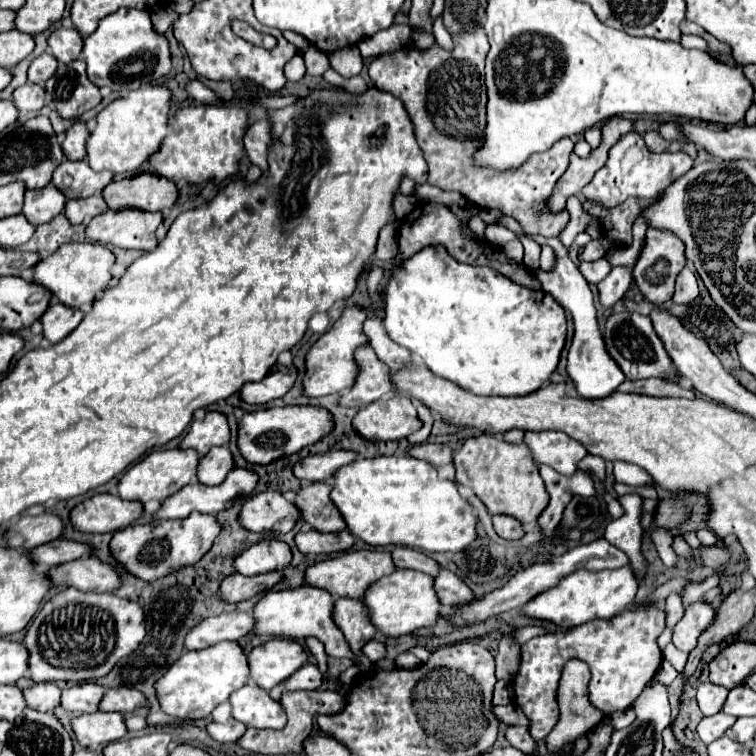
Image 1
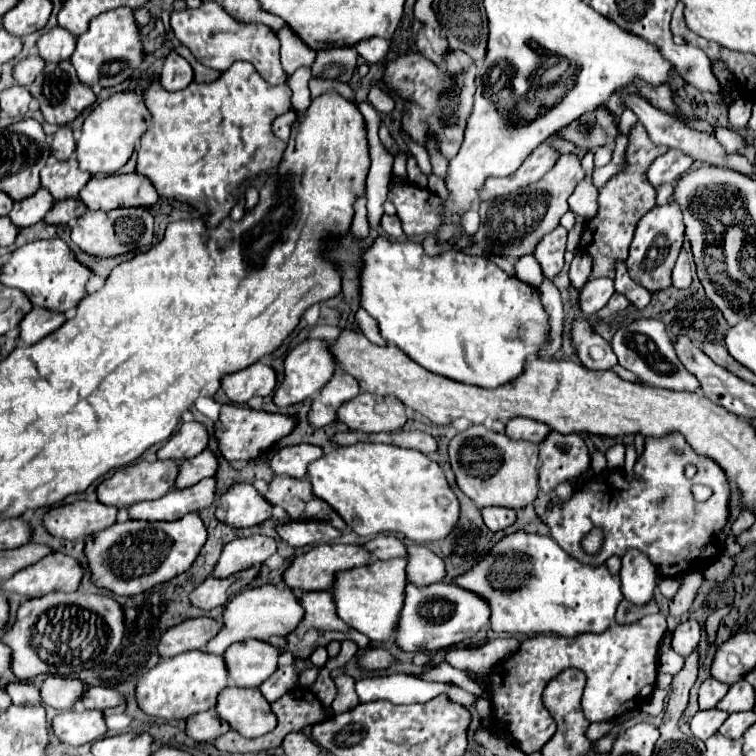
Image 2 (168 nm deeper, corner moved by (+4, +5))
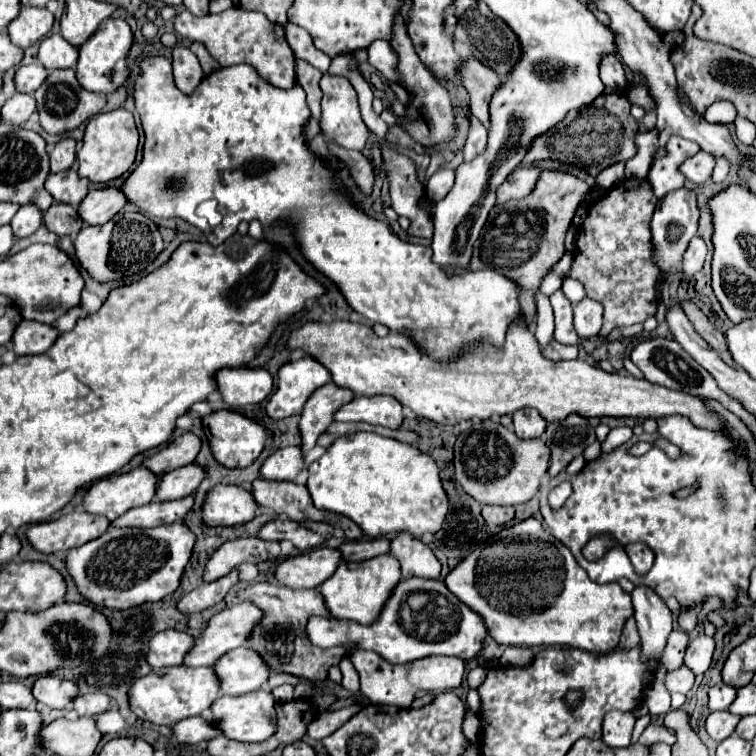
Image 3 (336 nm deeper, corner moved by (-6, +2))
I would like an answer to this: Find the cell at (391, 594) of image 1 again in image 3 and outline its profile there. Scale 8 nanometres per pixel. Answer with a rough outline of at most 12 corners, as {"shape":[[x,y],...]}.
{"shape":[[392,555],[342,561],[324,585],[330,615],[370,625],[398,581]]}

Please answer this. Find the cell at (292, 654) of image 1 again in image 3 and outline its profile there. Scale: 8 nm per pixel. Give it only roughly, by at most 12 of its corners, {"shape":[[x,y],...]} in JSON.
{"shape":[[248,647],[224,653],[214,671],[222,695],[256,691],[268,667]]}

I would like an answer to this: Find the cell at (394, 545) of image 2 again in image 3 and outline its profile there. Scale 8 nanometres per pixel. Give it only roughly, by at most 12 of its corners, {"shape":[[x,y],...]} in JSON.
{"shape":[[388,539],[348,541],[338,549],[344,561],[388,553]]}

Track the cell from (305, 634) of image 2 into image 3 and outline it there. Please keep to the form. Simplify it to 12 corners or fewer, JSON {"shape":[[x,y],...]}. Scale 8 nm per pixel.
{"shape":[[254,583],[236,595],[264,613],[250,633],[270,671],[322,683],[346,647],[314,653],[316,589]]}

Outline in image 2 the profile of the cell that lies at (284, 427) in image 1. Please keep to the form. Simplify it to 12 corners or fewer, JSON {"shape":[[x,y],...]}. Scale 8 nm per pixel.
{"shape":[[220,408],[226,460],[254,460],[298,424],[296,416]]}

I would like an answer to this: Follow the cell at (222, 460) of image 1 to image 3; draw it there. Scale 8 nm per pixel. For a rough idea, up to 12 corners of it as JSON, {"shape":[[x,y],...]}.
{"shape":[[194,463],[158,477],[156,499],[192,495],[204,469]]}

